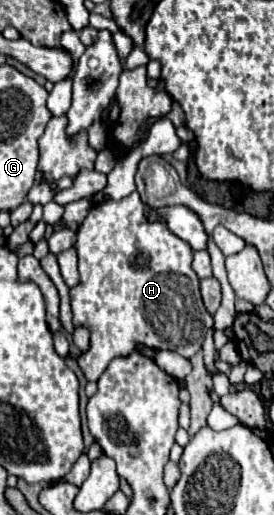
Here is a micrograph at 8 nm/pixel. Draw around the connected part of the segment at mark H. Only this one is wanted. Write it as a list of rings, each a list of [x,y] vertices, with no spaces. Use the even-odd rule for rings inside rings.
[[[130,193],[128,197],[120,199],[120,201],[104,201],[104,203],[98,203],[90,209],[88,217],[84,219],[84,223],[78,227],[78,241],[76,241],[76,251],[78,251],[78,271],[80,271],[80,283],[76,287],[72,287],[72,323],[74,325],[86,325],[92,333],[90,337],[90,347],[88,351],[80,353],[80,355],[73,356],[78,361],[84,377],[88,381],[98,381],[98,377],[102,375],[102,371],[108,367],[110,359],[118,357],[118,355],[128,355],[130,351],[134,351],[134,345],[136,343],[144,343],[148,347],[154,347],[154,349],[170,349],[170,351],[176,351],[180,353],[182,357],[192,357],[194,353],[198,353],[202,349],[202,343],[204,343],[204,337],[208,333],[208,329],[212,329],[212,315],[206,311],[204,303],[202,303],[202,297],[200,297],[200,285],[198,285],[198,275],[192,271],[192,247],[188,243],[184,243],[182,239],[178,239],[176,235],[172,235],[162,223],[148,223],[146,219],[142,219],[144,215],[144,207],[142,207],[142,201],[138,197],[138,193]],[[172,303],[180,303],[184,307],[172,307]]]

